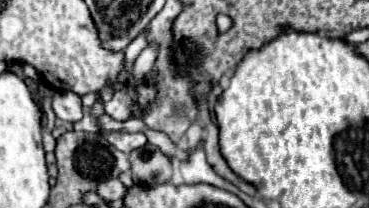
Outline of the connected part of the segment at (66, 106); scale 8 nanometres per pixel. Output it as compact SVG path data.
M55 92L51 98L51 106L53 106L53 112L57 114L59 120L77 122L83 118L81 98L73 92Z

